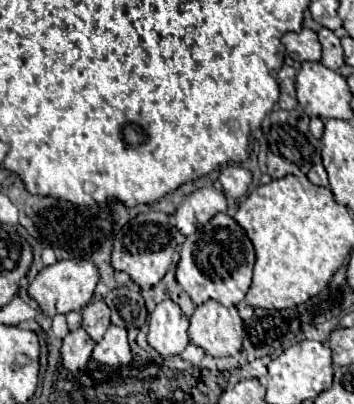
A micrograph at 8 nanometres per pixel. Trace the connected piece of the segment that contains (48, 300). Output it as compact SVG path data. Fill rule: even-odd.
M68 258L68 260L58 260L56 264L44 268L36 280L30 284L28 294L42 306L42 310L48 316L54 314L68 314L72 310L82 310L94 294L94 288L100 280L100 270L92 260L82 260L82 258Z

